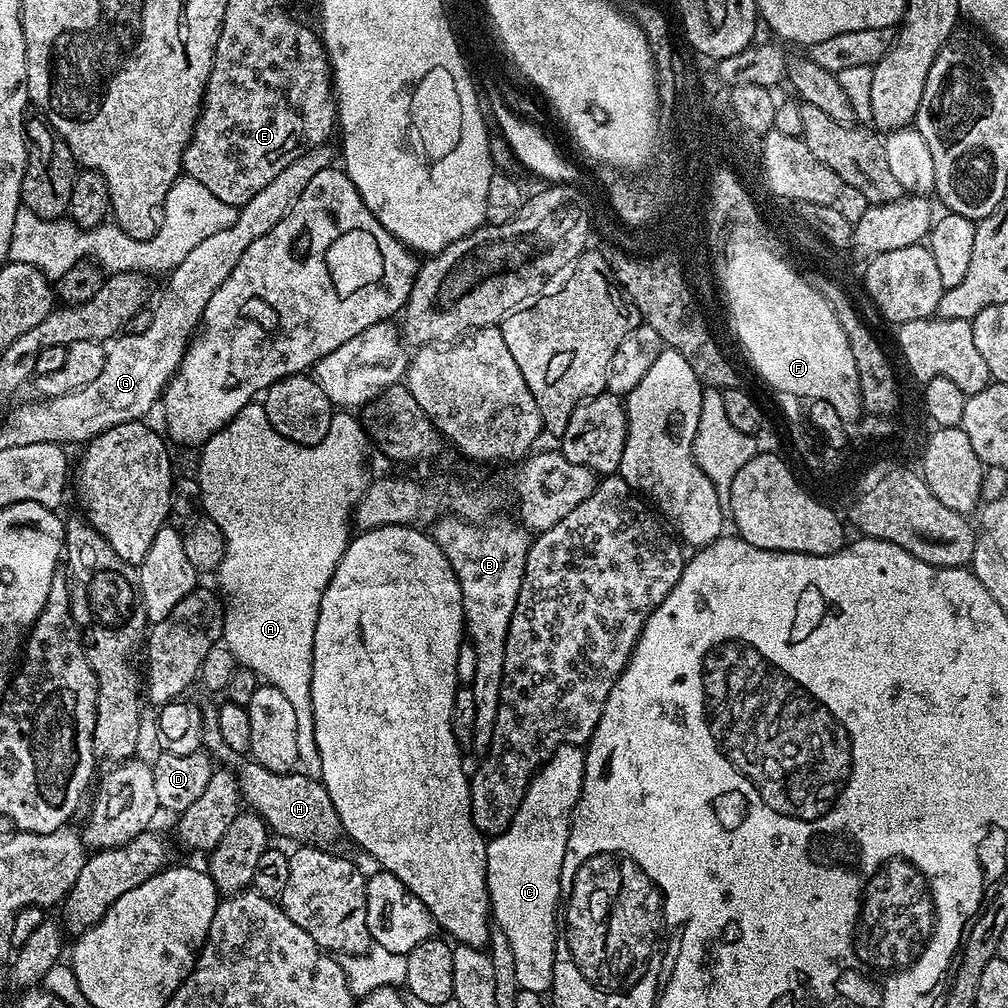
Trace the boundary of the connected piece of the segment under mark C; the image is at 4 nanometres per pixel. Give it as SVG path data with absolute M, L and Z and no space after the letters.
M563 744L537 771L510 826L488 840L486 882L490 916L499 931L510 938L519 990L541 994L552 991L558 917L562 912L562 862L568 849L572 812L584 781L584 754L585 749L579 744Z

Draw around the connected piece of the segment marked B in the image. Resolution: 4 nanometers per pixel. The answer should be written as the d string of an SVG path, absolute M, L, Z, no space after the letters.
M440 518L435 521L430 535L446 554L464 599L466 636L477 652L477 670L471 682L476 703L476 721L472 731L471 751L487 753L492 735L496 711L502 690L506 634L510 630L510 618L514 606L518 606L518 590L522 590L522 578L526 570L530 532L524 526L492 524L483 528L480 522L459 518Z

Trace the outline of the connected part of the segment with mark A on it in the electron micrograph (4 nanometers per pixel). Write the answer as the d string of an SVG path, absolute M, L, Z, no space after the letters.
M258 402L248 404L225 426L218 430L210 439L199 449L200 452L200 500L204 503L207 519L213 520L222 530L224 539L224 557L219 568L214 573L214 579L220 583L218 587L219 595L224 601L224 634L222 643L225 648L234 654L237 665L254 670L257 676L265 684L272 684L286 698L290 698L290 706L294 706L294 718L298 718L298 754L299 763L307 775L319 777L320 774L320 755L318 746L314 740L314 714L312 713L312 699L310 698L310 686L312 685L312 663L314 662L314 630L318 626L318 610L322 606L322 594L326 594L326 586L330 586L330 578L342 558L342 554L348 548L350 531L348 526L353 523L353 513L356 504L365 492L366 479L364 480L364 444L366 445L366 433L363 423L353 413L340 410L333 413L331 418L331 429L314 446L307 448L301 444L290 442L274 430L270 420L266 417L263 405Z

